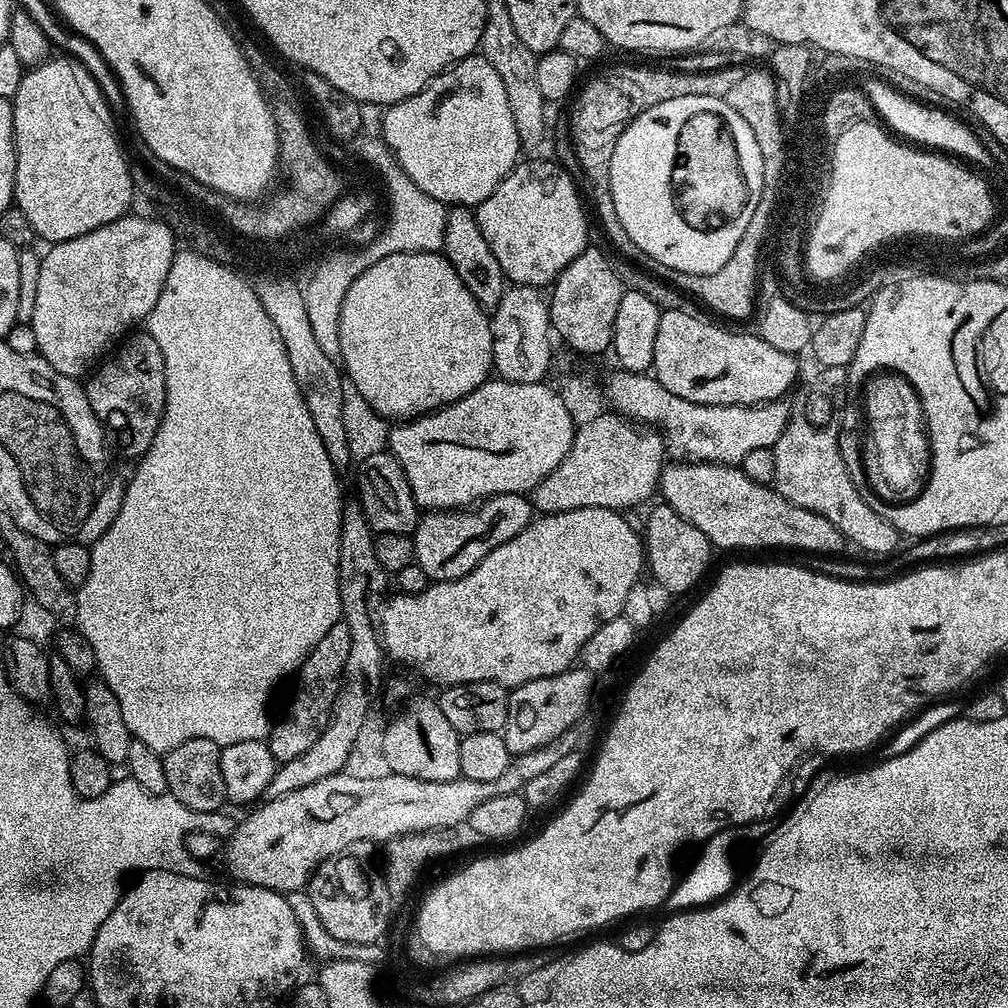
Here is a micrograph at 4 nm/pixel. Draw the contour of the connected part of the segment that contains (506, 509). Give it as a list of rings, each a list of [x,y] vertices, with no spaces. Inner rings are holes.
[[[518,492],[492,496],[467,510],[429,511],[416,521],[416,530],[411,533],[416,555],[414,563],[425,571],[429,581],[457,580],[470,574],[490,550],[502,546],[502,542],[510,542],[510,538],[526,530],[533,519],[531,499]]]

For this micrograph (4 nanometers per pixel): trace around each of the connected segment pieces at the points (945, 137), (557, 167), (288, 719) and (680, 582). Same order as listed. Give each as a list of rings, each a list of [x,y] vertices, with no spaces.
[[[875,78],[871,84],[868,84],[868,95],[872,103],[871,111],[876,116],[877,114],[880,115],[881,118],[879,117],[879,119],[897,137],[908,142],[915,142],[920,146],[931,146],[933,149],[943,150],[980,170],[993,167],[990,154],[986,150],[986,146],[982,146],[982,142],[976,136],[975,131],[971,127],[968,129],[962,121],[955,120],[950,113],[943,112],[940,108],[927,108],[926,105],[919,104],[918,101],[911,100],[908,96],[903,96],[898,89],[891,88],[882,78]]]
[[[555,159],[528,160],[517,163],[512,173],[505,178],[481,204],[475,205],[474,215],[478,228],[486,238],[491,253],[498,258],[498,263],[505,276],[513,285],[543,289],[551,285],[589,247],[588,216],[584,213],[584,204],[580,201],[580,192],[576,189],[577,181]]]
[[[341,622],[330,626],[330,630],[314,650],[305,658],[295,673],[296,689],[292,692],[292,701],[288,704],[288,709],[284,712],[284,717],[280,721],[271,725],[266,737],[266,743],[270,754],[280,764],[290,762],[298,758],[298,754],[306,754],[314,742],[326,730],[328,719],[334,706],[334,698],[340,689],[340,682],[346,666],[346,654],[350,654],[350,630]]]
[[[657,503],[658,506],[648,516],[648,521],[642,527],[642,539],[644,542],[644,555],[646,568],[652,576],[668,592],[688,592],[704,576],[708,563],[712,560],[714,546],[682,514],[678,514],[666,503]]]

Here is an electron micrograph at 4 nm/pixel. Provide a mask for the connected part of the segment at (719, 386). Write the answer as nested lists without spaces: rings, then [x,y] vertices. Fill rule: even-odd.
[[[682,310],[661,311],[658,338],[654,338],[651,371],[656,380],[670,390],[670,394],[678,394],[678,398],[699,404],[765,404],[787,397],[787,392],[793,391],[797,360],[793,353],[774,350],[774,346],[770,346],[770,342],[766,342],[759,334],[752,333],[751,336],[748,332],[731,332],[728,328],[719,328],[703,320],[702,316],[686,314]]]

